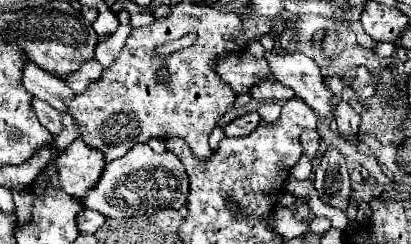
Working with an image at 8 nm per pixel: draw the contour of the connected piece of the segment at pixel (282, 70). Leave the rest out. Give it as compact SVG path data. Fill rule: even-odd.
M276 49L266 51L264 57L278 83L294 89L296 97L304 99L320 117L330 113L332 93L324 83L320 67L310 57L298 51L282 55Z

